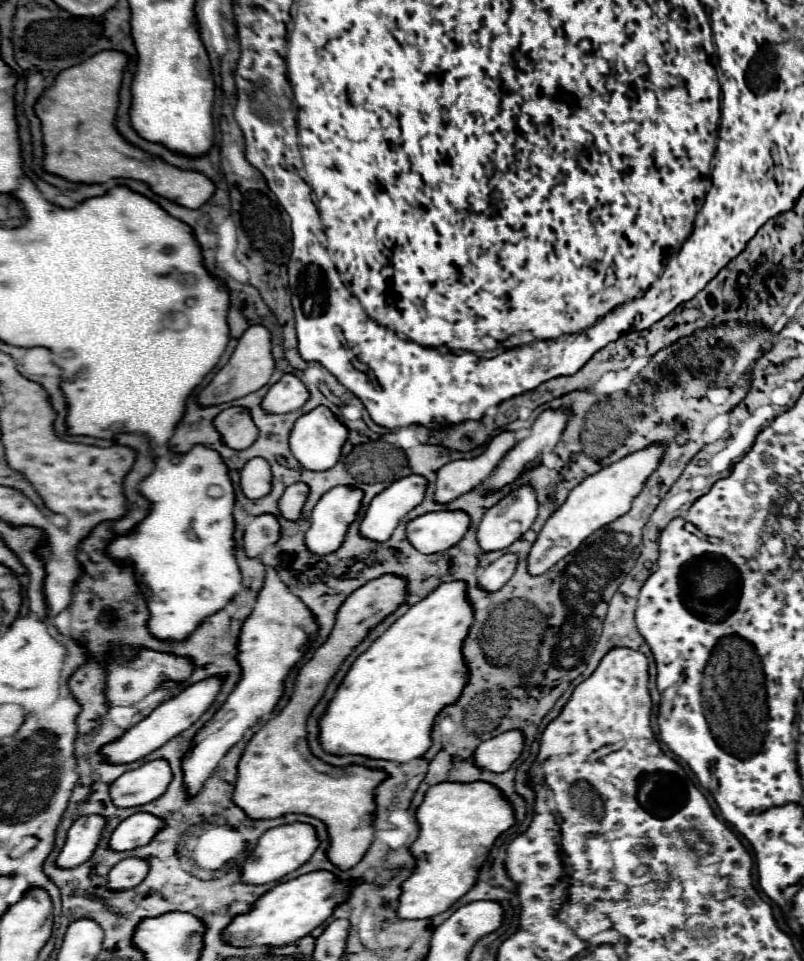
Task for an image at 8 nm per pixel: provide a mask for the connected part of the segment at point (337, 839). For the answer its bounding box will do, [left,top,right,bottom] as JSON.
[232,574,406,870]

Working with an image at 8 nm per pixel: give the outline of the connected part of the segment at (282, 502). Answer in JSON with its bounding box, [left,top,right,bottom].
[278,482,308,520]

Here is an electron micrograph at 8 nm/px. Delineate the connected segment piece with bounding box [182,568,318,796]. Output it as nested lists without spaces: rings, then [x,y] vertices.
[[[266,570],[264,588],[256,596],[252,614],[244,620],[238,634],[236,662],[242,668],[240,682],[234,686],[220,710],[206,722],[206,726],[192,738],[192,746],[182,758],[182,774],[186,794],[194,796],[212,776],[222,756],[266,714],[270,714],[284,692],[284,678],[292,666],[302,658],[302,646],[316,636],[316,622],[304,602],[294,596],[288,586],[278,578],[276,570]]]

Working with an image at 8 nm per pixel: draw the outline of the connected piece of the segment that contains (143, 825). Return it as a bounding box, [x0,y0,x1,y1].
[108,812,164,852]

